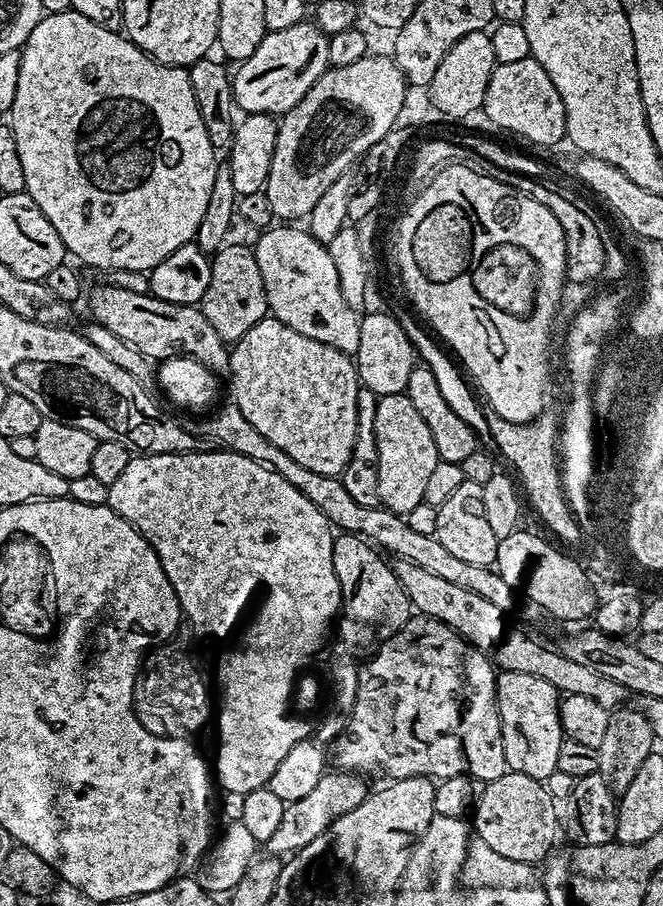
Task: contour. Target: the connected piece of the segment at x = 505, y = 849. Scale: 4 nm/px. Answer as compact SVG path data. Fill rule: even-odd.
M510 770L502 778L494 778L484 785L482 802L474 813L474 831L480 835L502 858L514 858L514 862L526 862L536 866L553 855L556 831L560 820L556 817L557 801L548 792L547 783L535 780L530 774Z

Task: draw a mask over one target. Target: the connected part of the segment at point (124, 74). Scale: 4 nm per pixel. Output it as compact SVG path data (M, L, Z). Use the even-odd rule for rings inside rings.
M71 10L49 12L41 16L34 30L30 30L30 38L20 49L18 94L14 94L10 123L14 130L14 142L18 142L22 170L26 174L24 191L34 198L34 202L38 202L38 210L50 218L50 226L58 230L58 238L62 238L65 249L71 255L73 252L82 263L92 268L108 268L112 272L151 273L152 268L158 266L162 258L174 254L178 246L195 241L202 214L206 214L206 202L210 202L210 190L214 190L218 152L210 146L210 134L206 134L206 126L202 126L202 114L198 114L198 102L194 102L188 68L173 68L171 64L158 63L115 27L99 24Z

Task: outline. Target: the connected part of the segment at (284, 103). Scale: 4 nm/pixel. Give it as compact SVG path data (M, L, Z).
M315 23L295 24L286 30L267 31L258 42L258 50L250 58L239 61L237 72L232 76L232 93L236 107L241 113L267 112L283 114L289 112L314 86L314 82L329 68L328 37Z

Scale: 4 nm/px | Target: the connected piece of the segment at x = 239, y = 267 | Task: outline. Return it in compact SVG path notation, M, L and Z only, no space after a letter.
M225 243L219 252L211 257L210 286L202 301L203 312L214 326L214 330L225 342L241 340L270 309L266 298L266 286L262 282L262 270L258 270L256 253L244 244Z

